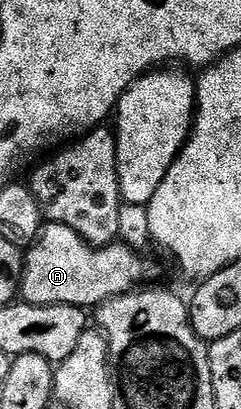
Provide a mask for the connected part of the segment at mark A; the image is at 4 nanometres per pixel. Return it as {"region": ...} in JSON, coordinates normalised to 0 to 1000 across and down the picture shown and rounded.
{"region":[[[187,548],[166,562],[166,582],[112,611],[100,633],[100,667],[83,675],[79,724],[124,746],[320,746],[361,758],[365,746],[411,751],[432,738],[510,716],[544,716],[593,699],[647,667],[647,648],[610,638],[581,619],[560,619],[531,599],[469,594],[411,604],[378,599],[315,565],[270,550]]]}

